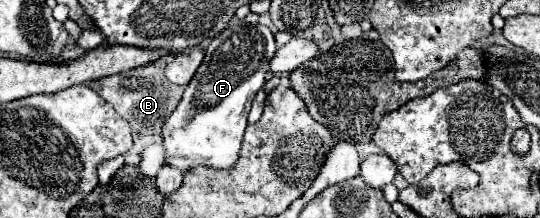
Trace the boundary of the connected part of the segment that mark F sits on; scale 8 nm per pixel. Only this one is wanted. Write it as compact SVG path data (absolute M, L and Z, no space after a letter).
M236 16L220 36L212 38L206 56L186 86L186 92L164 124L166 162L186 172L194 166L230 168L238 160L244 128L248 126L248 112L256 92L264 86L268 60L276 52L276 42L270 28L258 24L244 24Z

